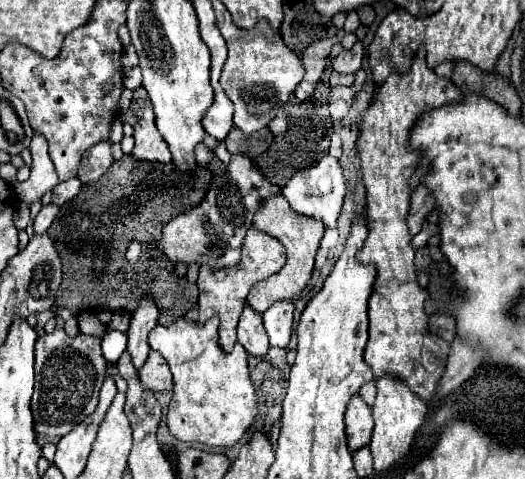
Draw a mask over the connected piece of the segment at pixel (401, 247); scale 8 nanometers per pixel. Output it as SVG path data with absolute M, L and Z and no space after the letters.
M420 47L418 55L412 59L412 67L406 73L392 71L382 85L378 85L372 103L366 107L358 121L358 141L356 151L362 165L362 181L366 187L366 225L368 225L368 239L358 255L358 261L362 265L374 265L376 267L376 281L372 287L372 295L368 299L368 319L370 319L370 343L364 351L364 361L372 367L376 379L380 375L398 375L410 391L420 399L430 399L434 395L436 383L444 373L446 357L450 351L450 343L442 337L436 337L428 331L428 315L424 311L424 301L428 293L418 287L416 273L414 273L414 251L412 251L412 237L406 227L406 213L410 207L410 185L408 179L412 175L414 159L406 155L406 139L410 131L410 123L414 123L418 111L424 107L442 107L450 101L456 101L462 97L462 91L444 77L438 77L424 59L424 49Z

